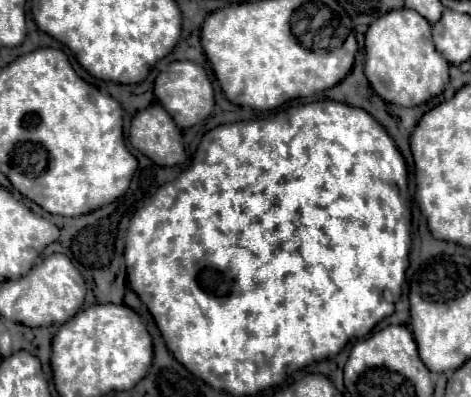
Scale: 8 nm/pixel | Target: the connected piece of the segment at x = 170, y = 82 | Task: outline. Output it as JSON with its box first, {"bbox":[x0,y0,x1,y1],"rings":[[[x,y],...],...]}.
{"bbox":[155,60,215,130],"rings":[[[187,60],[169,64],[167,70],[157,76],[157,80],[155,80],[155,98],[171,114],[177,128],[181,128],[181,130],[191,128],[193,124],[205,120],[211,114],[213,104],[215,104],[213,102],[213,88],[211,88],[211,82],[209,82],[205,70],[199,64],[187,62]]]}

